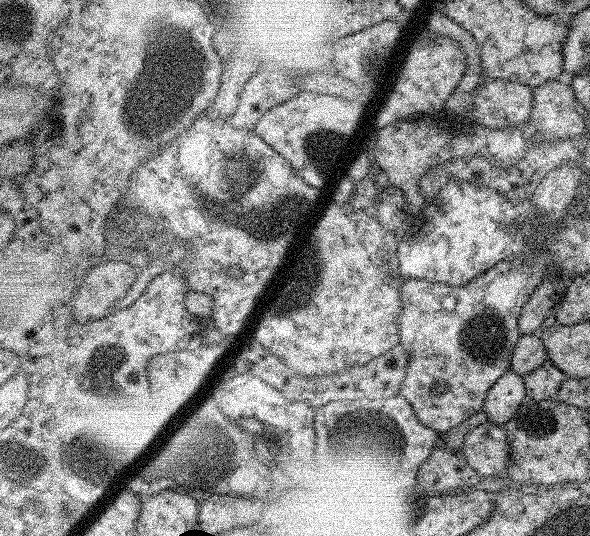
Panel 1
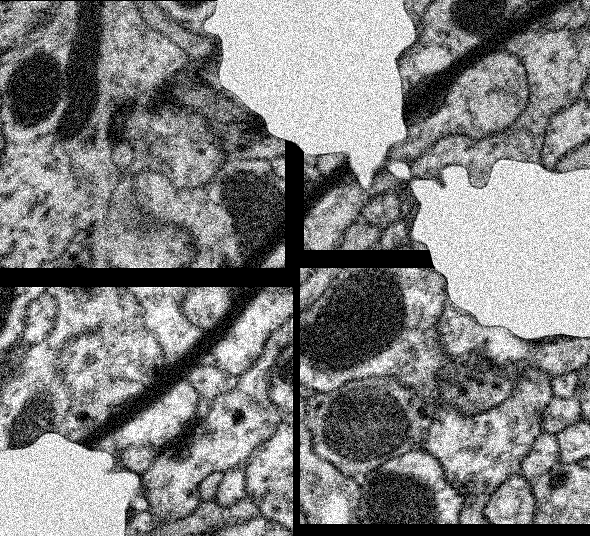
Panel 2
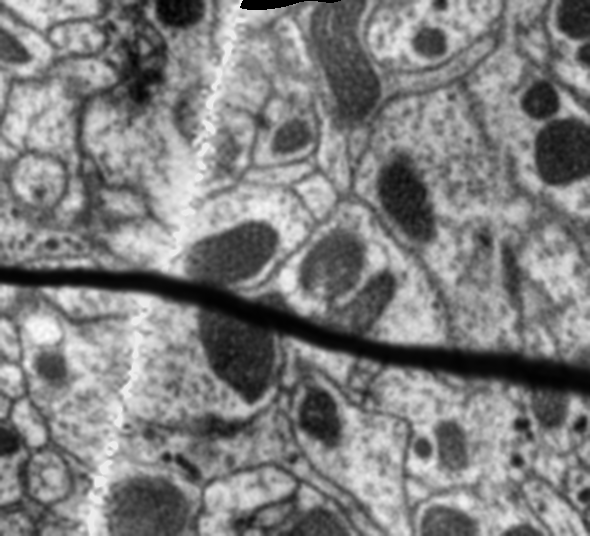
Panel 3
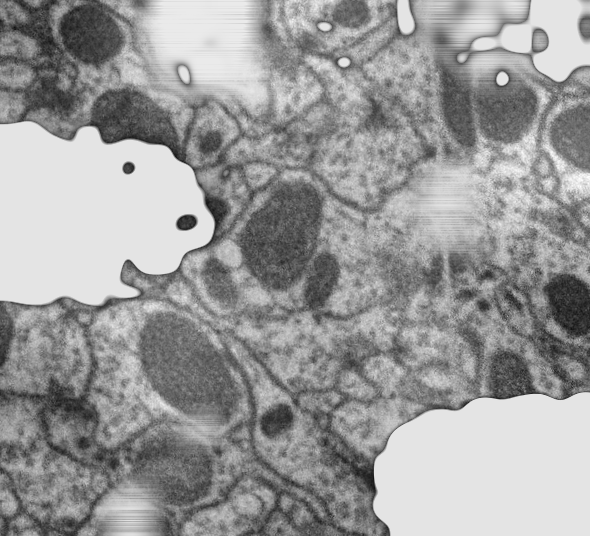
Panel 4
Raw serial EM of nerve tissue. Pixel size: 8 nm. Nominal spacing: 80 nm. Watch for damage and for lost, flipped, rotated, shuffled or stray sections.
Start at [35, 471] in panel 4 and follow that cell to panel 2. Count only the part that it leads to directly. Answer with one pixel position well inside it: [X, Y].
[480, 453]

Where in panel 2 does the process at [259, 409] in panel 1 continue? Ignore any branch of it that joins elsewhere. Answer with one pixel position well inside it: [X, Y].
[276, 478]

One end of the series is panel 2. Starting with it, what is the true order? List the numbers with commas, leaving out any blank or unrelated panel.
2, 4, 3, 1

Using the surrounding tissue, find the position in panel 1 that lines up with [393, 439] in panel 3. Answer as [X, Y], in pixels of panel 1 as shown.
[163, 375]

